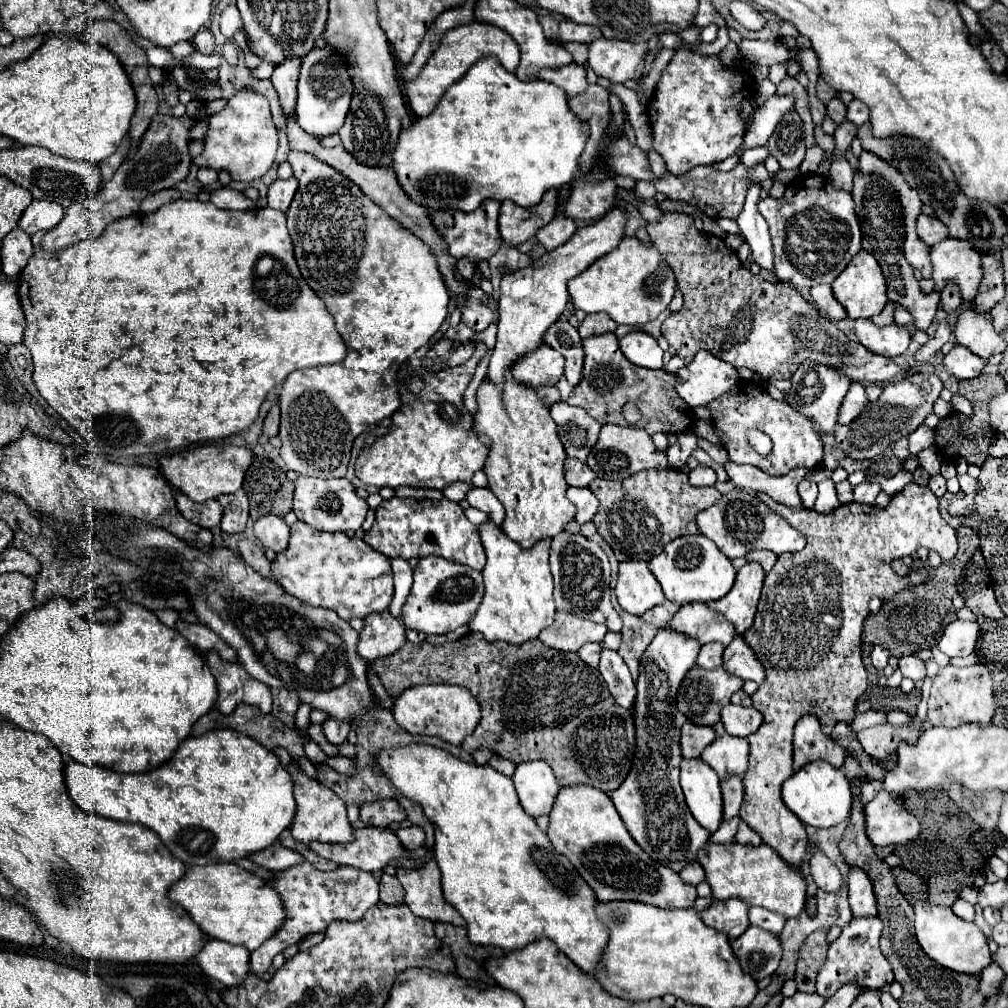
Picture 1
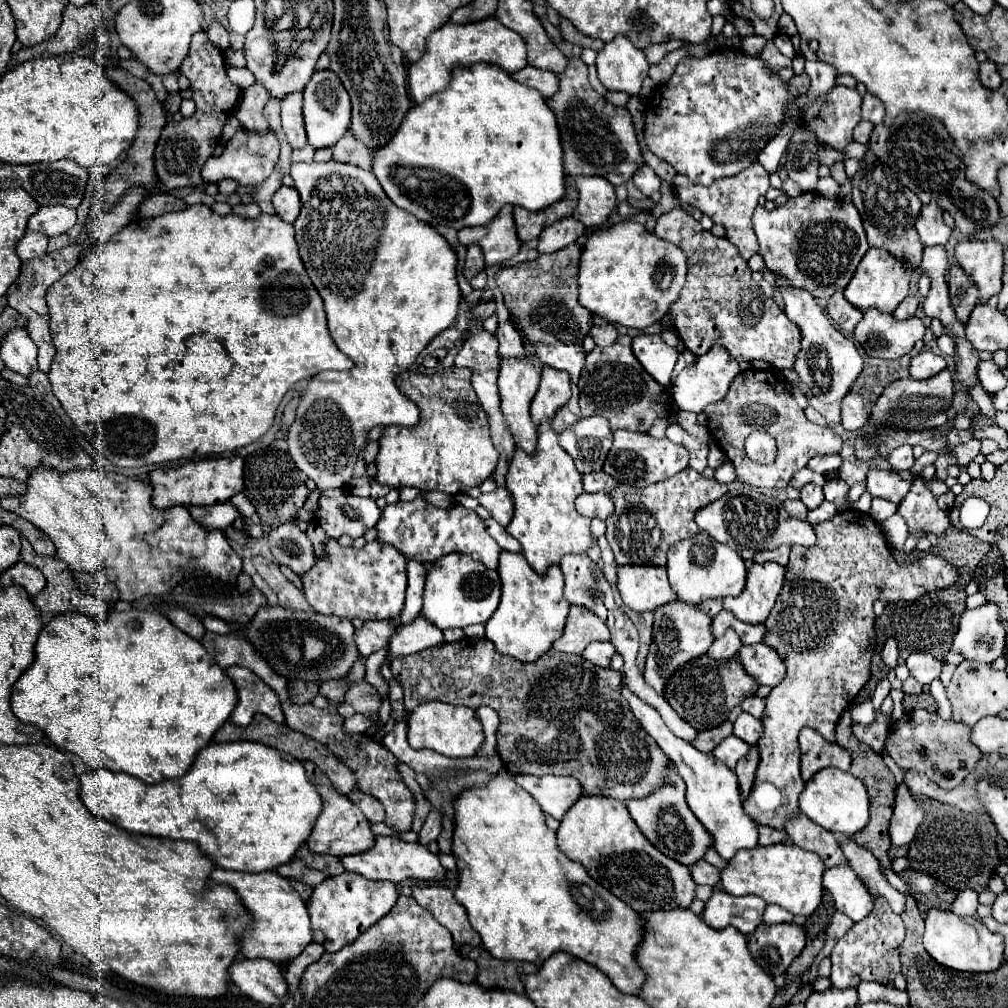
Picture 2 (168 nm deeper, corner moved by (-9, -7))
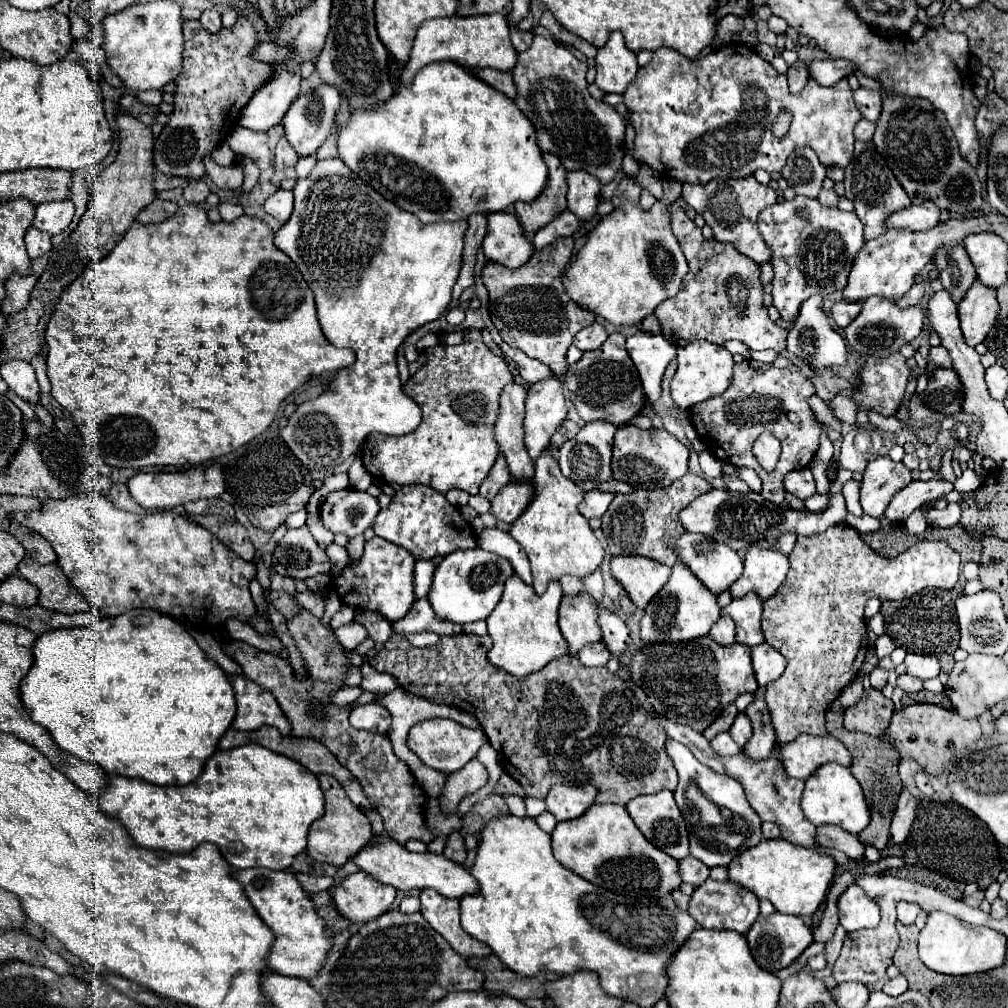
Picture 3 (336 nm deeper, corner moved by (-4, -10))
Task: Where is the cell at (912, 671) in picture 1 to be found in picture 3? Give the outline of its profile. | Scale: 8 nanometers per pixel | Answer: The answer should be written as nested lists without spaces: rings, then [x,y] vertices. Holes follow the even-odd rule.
[[[906,654],[906,674],[910,676],[916,676],[920,680],[928,680],[928,678],[934,678],[938,676],[940,672],[940,664],[938,664],[938,658],[934,656],[922,656],[922,654]]]

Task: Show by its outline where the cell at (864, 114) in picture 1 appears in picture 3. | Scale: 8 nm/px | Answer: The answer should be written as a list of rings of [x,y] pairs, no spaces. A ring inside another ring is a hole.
[[[858,88],[854,92],[854,102],[856,102],[858,110],[862,112],[862,116],[866,120],[872,120],[872,122],[878,120],[880,110],[882,110],[882,96],[880,96],[880,92],[866,90],[866,88]]]

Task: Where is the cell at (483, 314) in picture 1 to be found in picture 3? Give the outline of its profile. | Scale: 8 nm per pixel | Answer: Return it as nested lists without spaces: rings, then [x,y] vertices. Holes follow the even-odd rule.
[[[504,342],[500,348],[502,348],[504,356],[512,358],[512,360],[518,364],[518,372],[520,372],[520,376],[522,376],[528,384],[534,384],[534,382],[538,382],[538,380],[546,380],[546,378],[552,378],[552,376],[554,376],[554,374],[550,374],[550,368],[548,368],[546,364],[542,364],[542,362],[526,356],[522,350],[514,350],[514,348],[508,346],[506,342]]]

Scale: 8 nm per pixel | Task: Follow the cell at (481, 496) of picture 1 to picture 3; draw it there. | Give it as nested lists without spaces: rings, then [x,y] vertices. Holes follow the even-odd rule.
[[[524,482],[524,484],[508,484],[504,486],[498,496],[492,500],[492,516],[498,520],[504,520],[512,524],[530,504],[534,496],[534,484]]]

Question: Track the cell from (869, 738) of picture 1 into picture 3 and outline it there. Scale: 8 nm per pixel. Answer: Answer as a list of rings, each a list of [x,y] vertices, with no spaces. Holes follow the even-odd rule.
[[[912,704],[894,712],[886,734],[890,736],[902,758],[912,756],[924,772],[938,776],[944,768],[966,756],[982,732],[978,720],[962,718],[954,710],[936,704]]]

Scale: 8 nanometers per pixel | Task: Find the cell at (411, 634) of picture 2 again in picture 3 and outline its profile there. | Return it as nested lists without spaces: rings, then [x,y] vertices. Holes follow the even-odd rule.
[[[428,598],[416,600],[410,612],[402,620],[394,622],[392,628],[398,634],[424,632],[424,630],[432,630],[436,634],[460,634],[464,630],[460,624],[450,624],[450,620],[438,620],[438,616],[434,616],[430,608]]]

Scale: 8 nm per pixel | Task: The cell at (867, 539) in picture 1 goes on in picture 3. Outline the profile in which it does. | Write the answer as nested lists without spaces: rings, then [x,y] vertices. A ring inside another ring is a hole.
[[[832,526],[828,528],[826,532],[822,534],[814,534],[814,536],[800,536],[796,540],[796,546],[794,550],[790,552],[790,572],[786,576],[786,580],[782,582],[782,586],[778,588],[778,592],[764,602],[764,612],[762,612],[762,632],[764,632],[764,638],[766,642],[770,642],[770,646],[774,646],[786,660],[788,660],[788,666],[784,670],[784,674],[770,682],[766,686],[766,702],[768,702],[768,708],[770,708],[770,720],[772,720],[772,726],[776,728],[776,740],[778,742],[790,742],[794,740],[798,734],[802,732],[808,732],[808,734],[814,734],[814,736],[822,736],[826,732],[826,726],[824,726],[824,712],[828,708],[828,704],[842,692],[842,688],[846,688],[846,684],[850,684],[850,680],[856,678],[862,662],[864,662],[864,656],[866,656],[866,650],[868,650],[868,634],[866,634],[866,620],[864,620],[864,602],[872,596],[880,598],[880,600],[904,600],[912,594],[916,594],[918,590],[922,588],[954,588],[956,582],[960,578],[960,556],[950,548],[946,546],[944,542],[940,540],[930,540],[930,542],[918,542],[914,544],[912,548],[908,548],[904,554],[896,556],[896,558],[884,558],[880,554],[876,554],[868,544],[862,542],[860,534],[850,528],[850,526]]]

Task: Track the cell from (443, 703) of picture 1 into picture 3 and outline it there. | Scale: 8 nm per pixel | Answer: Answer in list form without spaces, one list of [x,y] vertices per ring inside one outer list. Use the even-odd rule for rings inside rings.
[[[432,718],[424,720],[416,726],[410,728],[408,734],[408,748],[430,768],[436,768],[440,772],[452,774],[460,768],[464,768],[480,750],[480,746],[486,742],[486,734],[478,728],[466,728],[454,720],[442,720],[442,718]]]

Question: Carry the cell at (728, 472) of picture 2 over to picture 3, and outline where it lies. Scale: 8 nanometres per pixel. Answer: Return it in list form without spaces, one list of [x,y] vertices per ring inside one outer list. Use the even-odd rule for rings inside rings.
[[[740,468],[740,474],[738,474],[738,478],[742,478],[754,492],[760,492],[762,490],[762,486],[760,486],[760,478],[758,478],[758,474],[754,472],[754,470],[748,470],[748,468]]]

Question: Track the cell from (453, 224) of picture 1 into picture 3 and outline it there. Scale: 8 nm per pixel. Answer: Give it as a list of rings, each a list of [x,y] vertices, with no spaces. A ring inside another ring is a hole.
[[[506,212],[488,214],[488,232],[482,244],[484,256],[506,268],[518,268],[534,254],[534,244],[526,238],[516,216]]]

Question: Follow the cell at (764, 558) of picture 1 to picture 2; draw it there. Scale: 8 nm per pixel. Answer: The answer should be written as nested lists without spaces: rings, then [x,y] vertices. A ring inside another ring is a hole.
[[[781,545],[781,547],[773,549],[773,551],[761,553],[761,555],[757,555],[757,557],[755,557],[755,561],[757,561],[757,563],[765,563],[765,561],[775,561],[775,563],[779,563],[779,565],[787,567],[787,561],[789,561],[789,547],[787,547],[787,545]]]

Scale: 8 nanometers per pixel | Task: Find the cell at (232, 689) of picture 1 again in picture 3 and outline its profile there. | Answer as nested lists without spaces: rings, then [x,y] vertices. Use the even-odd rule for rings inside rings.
[[[230,676],[230,684],[236,692],[236,704],[238,712],[234,718],[236,730],[258,730],[260,726],[276,726],[282,736],[290,734],[290,722],[286,722],[286,716],[276,702],[276,698],[248,680],[246,676]]]

